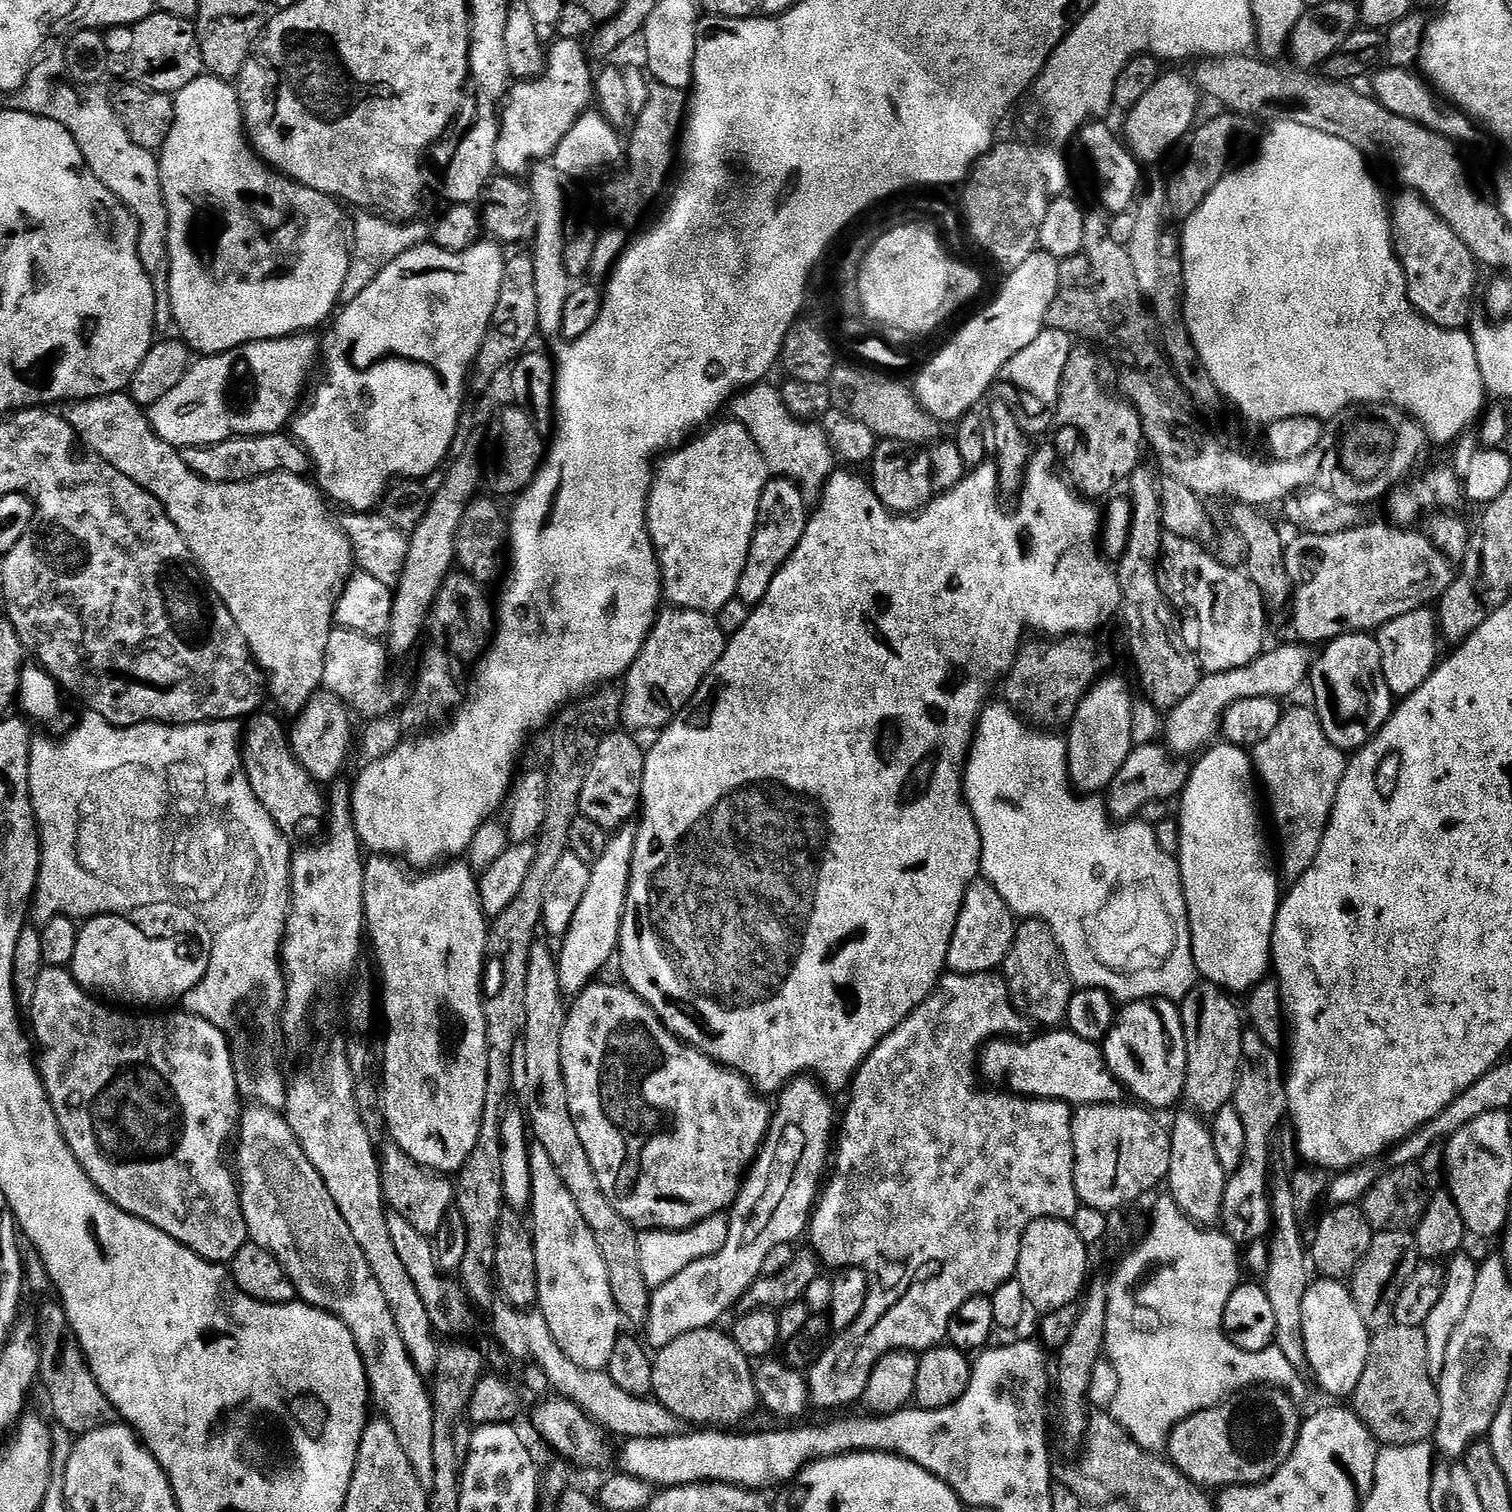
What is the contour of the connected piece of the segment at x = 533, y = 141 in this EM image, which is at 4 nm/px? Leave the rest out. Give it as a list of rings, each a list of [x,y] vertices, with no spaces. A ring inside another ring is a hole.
[[[557,39],[547,49],[543,72],[532,80],[513,83],[509,88],[508,95],[502,101],[502,111],[499,113],[500,133],[496,146],[496,166],[503,175],[516,178],[527,173],[533,162],[547,161],[558,146],[558,142],[566,138],[570,126],[574,126],[578,117],[589,111],[594,100],[594,68],[588,65],[584,46],[579,40]]]

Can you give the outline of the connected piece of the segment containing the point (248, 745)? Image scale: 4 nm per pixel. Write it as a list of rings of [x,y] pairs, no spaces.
[[[264,710],[259,714],[253,715],[247,721],[246,727],[242,732],[244,773],[250,782],[250,790],[254,790],[258,802],[262,802],[262,806],[266,806],[266,814],[270,814],[270,818],[274,818],[276,825],[283,830],[284,837],[290,842],[297,842],[296,840],[312,842],[325,831],[328,818],[328,802],[321,785],[312,780],[310,774],[306,774],[304,767],[298,762],[298,758],[294,758],[292,744],[288,741],[289,729],[286,724],[279,720],[281,717],[276,716],[271,716],[267,710]]]

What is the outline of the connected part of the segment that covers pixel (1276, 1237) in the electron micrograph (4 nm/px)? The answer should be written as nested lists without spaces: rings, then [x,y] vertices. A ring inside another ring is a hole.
[[[1273,1175],[1270,1180],[1270,1199],[1272,1202],[1272,1227],[1270,1229],[1270,1247],[1268,1249],[1268,1270],[1263,1273],[1262,1283],[1266,1295],[1270,1298],[1270,1307],[1274,1309],[1274,1323],[1277,1324],[1274,1347],[1286,1354],[1290,1366],[1298,1370],[1308,1368],[1306,1342],[1302,1334],[1302,1298],[1310,1283],[1310,1256],[1306,1244],[1300,1241],[1301,1216],[1294,1210],[1292,1182],[1287,1175]]]

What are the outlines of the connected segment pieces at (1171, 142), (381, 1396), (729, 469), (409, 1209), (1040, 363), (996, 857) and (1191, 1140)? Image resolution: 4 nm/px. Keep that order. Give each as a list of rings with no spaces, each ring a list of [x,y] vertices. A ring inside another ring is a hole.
[[[1165,71],[1154,82],[1154,86],[1141,100],[1127,113],[1128,121],[1124,124],[1122,140],[1129,152],[1137,161],[1156,160],[1159,156],[1166,157],[1173,151],[1179,140],[1194,128],[1196,107],[1202,101],[1201,93],[1195,83],[1188,80],[1180,72]]]
[[[248,1106],[243,1109],[234,1152],[235,1148],[234,1171],[240,1186],[242,1214],[246,1218],[249,1241],[270,1250],[274,1258],[282,1262],[282,1270],[290,1274],[290,1282],[294,1282],[297,1297],[303,1303],[337,1316],[350,1330],[360,1357],[364,1359],[364,1371],[368,1374],[368,1387],[375,1407],[377,1404],[384,1411],[381,1412],[383,1419],[394,1426],[394,1434],[398,1434],[398,1442],[402,1442],[402,1450],[406,1450],[406,1458],[410,1458],[410,1466],[414,1466],[414,1474],[418,1474],[422,1486],[431,1489],[434,1482],[434,1410],[429,1385],[412,1361],[406,1342],[394,1322],[394,1314],[390,1314],[390,1306],[386,1306],[382,1286],[378,1286],[378,1278],[374,1278],[370,1262],[366,1262],[366,1254],[362,1254],[362,1246],[354,1242],[354,1234],[350,1234],[346,1218],[338,1214],[338,1206],[334,1206],[334,1198],[330,1198],[330,1190],[326,1190],[322,1174],[318,1174],[310,1158],[306,1158],[288,1121],[281,1113],[269,1108]]]
[[[735,418],[727,419],[721,419],[719,422],[705,427],[699,434],[693,435],[679,448],[667,453],[654,468],[652,490],[648,494],[648,533],[656,551],[656,560],[660,564],[663,599],[674,608],[689,608],[690,610],[715,614],[722,610],[722,606],[726,606],[726,602],[737,599],[738,578],[742,578],[742,570],[746,566],[746,558],[750,554],[750,542],[756,533],[756,519],[758,518],[758,506],[762,498],[762,490],[768,485],[770,479],[768,463],[764,461],[763,454],[758,450],[754,438],[748,433],[746,426]]]
[[[389,1143],[387,1147],[380,1156],[380,1181],[387,1207],[402,1214],[402,1218],[411,1222],[418,1234],[434,1238],[438,1234],[438,1226],[442,1226],[442,1218],[446,1218],[446,1214],[454,1206],[456,1190],[453,1181],[448,1181],[451,1179],[447,1175],[423,1168],[398,1145]]]
[[[1045,327],[998,374],[998,399],[1003,404],[1010,406],[1010,414],[1018,418],[1018,426],[1029,434],[1044,432],[1048,427],[1056,424],[1056,411],[1058,410],[1058,394],[1062,386],[1062,370],[1066,366],[1066,358],[1070,358],[1074,347],[1074,337],[1066,330],[1054,330]],[[1000,388],[1000,392],[999,392]]]
[[[999,702],[989,703],[985,707],[984,713],[980,715],[980,722],[976,728],[976,739],[972,746],[971,755],[976,756],[976,804],[974,800],[974,811],[976,813],[976,825],[980,831],[982,838],[982,854],[980,855],[980,871],[983,879],[988,880],[994,886],[994,890],[998,890],[998,894],[1002,894],[1002,898],[1006,902],[1006,906],[1010,906],[1013,916],[1017,918],[1035,918],[1043,920],[1044,923],[1052,927],[1054,938],[1060,947],[1060,953],[1064,955],[1064,964],[1068,967],[1068,975],[1072,977],[1077,985],[1085,988],[1100,988],[1103,992],[1111,994],[1117,1001],[1131,1002],[1134,1000],[1151,1000],[1159,998],[1162,1000],[1171,1000],[1179,1002],[1186,998],[1186,994],[1190,994],[1190,990],[1198,982],[1198,973],[1196,971],[1196,963],[1192,957],[1192,939],[1190,938],[1190,926],[1188,925],[1188,907],[1186,906],[1186,898],[1182,890],[1182,878],[1180,877],[1180,866],[1177,857],[1166,854],[1166,850],[1162,850],[1162,846],[1158,846],[1158,838],[1156,837],[1156,829],[1153,825],[1144,823],[1139,818],[1133,818],[1127,822],[1120,822],[1113,826],[1110,823],[1110,817],[1105,801],[1100,798],[1081,798],[1079,795],[1074,794],[1074,789],[1068,778],[1068,746],[1063,739],[1060,740],[1056,736],[1057,733],[1041,730],[1036,726],[1029,726],[1027,723],[1020,724],[1021,717],[1018,715],[1015,708],[1009,706],[1007,703]]]
[[[1183,1110],[1170,1126],[1170,1170],[1166,1186],[1179,1208],[1201,1227],[1213,1227],[1220,1221],[1222,1198],[1228,1174],[1215,1153],[1211,1127],[1195,1111]]]

